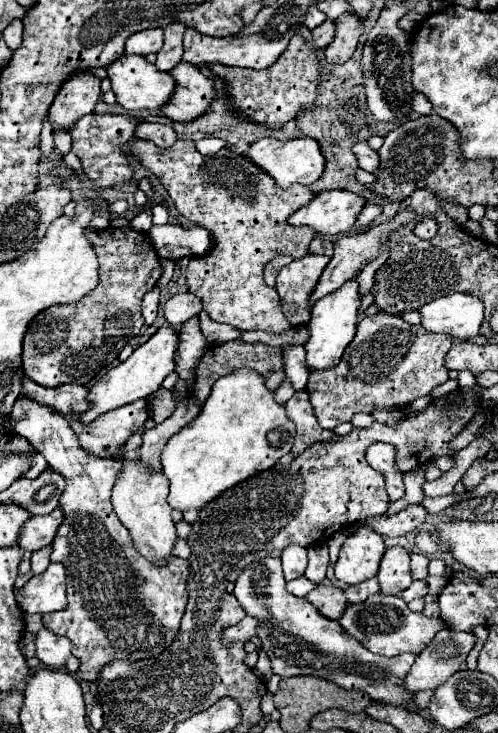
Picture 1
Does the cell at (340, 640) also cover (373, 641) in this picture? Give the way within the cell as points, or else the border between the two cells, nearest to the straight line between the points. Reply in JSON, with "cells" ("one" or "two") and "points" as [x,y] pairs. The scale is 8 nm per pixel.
{"cells":"two","points":[[337,621],[351,636],[359,640],[373,654],[394,658],[395,656],[411,653],[416,657]]}

